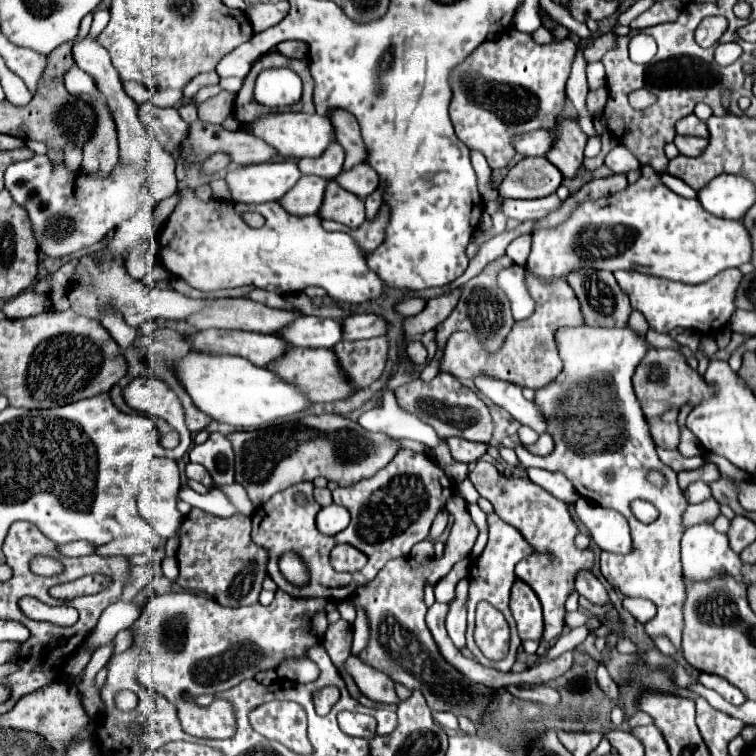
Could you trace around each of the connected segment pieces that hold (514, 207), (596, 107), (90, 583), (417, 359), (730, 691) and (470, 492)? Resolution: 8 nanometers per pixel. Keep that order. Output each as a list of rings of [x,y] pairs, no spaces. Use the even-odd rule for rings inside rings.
[[[556,194],[536,198],[536,200],[502,200],[500,212],[506,218],[524,222],[524,220],[540,220],[554,212],[560,204],[560,198]]]
[[[598,88],[598,90],[592,90],[590,96],[588,96],[588,112],[592,116],[596,116],[598,112],[602,112],[602,106],[606,104],[606,88]]]
[[[84,576],[84,578],[78,578],[74,582],[68,582],[68,584],[60,584],[60,586],[54,586],[50,590],[50,594],[54,598],[64,598],[64,600],[72,600],[76,596],[82,596],[82,594],[94,594],[94,592],[100,592],[102,588],[108,586],[108,580],[104,576]]]
[[[408,342],[408,356],[412,358],[414,364],[424,364],[426,362],[426,348],[422,342]]]
[[[700,674],[698,680],[700,680],[700,684],[704,684],[706,688],[716,690],[724,700],[728,700],[728,702],[734,704],[734,706],[740,706],[740,704],[746,702],[744,694],[742,694],[736,686],[732,686],[730,682],[726,682],[726,680],[720,678],[720,676],[714,676],[714,674]]]
[[[466,478],[466,480],[462,480],[458,486],[456,486],[456,492],[466,500],[466,502],[478,502],[478,498],[480,498],[480,494],[476,492],[476,488],[472,486],[472,482]]]

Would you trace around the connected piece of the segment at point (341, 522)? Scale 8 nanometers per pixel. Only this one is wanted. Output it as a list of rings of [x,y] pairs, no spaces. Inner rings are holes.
[[[338,504],[324,506],[316,516],[316,526],[326,536],[336,536],[340,530],[348,526],[348,522],[350,522],[350,512]]]

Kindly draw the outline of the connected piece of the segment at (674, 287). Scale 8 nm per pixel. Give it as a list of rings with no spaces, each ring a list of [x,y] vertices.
[[[728,268],[716,274],[714,278],[694,286],[680,284],[674,280],[664,280],[664,278],[648,278],[626,270],[616,270],[614,278],[620,284],[620,288],[628,294],[632,308],[640,310],[648,326],[654,328],[656,332],[668,334],[674,328],[686,328],[686,330],[698,330],[702,334],[708,334],[712,330],[726,326],[732,312],[736,310],[734,294],[736,294],[736,286],[740,284],[742,272],[738,268]]]

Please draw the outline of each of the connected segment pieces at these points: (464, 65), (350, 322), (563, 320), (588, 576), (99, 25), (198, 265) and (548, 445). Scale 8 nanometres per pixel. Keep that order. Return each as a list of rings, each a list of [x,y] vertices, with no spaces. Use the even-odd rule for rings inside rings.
[[[514,28],[494,40],[484,40],[472,54],[452,68],[450,86],[450,118],[456,136],[470,148],[486,156],[490,168],[506,168],[510,164],[512,134],[522,134],[538,128],[550,130],[554,118],[560,116],[566,100],[564,86],[570,76],[576,42],[536,44],[530,34]]]
[[[352,314],[346,316],[340,324],[342,324],[342,340],[362,340],[386,332],[384,318],[376,314]]]
[[[528,274],[528,288],[532,298],[536,300],[536,312],[522,322],[516,322],[512,332],[508,334],[508,340],[502,350],[496,354],[488,354],[476,338],[464,332],[456,332],[448,338],[444,356],[440,360],[440,372],[448,372],[456,376],[458,380],[472,380],[476,374],[492,374],[496,378],[504,378],[510,382],[516,382],[520,386],[528,386],[532,390],[546,386],[556,378],[556,374],[562,370],[560,356],[556,354],[556,342],[554,342],[554,330],[560,326],[582,326],[582,314],[580,304],[574,296],[574,290],[568,286],[566,280],[554,282],[552,286],[542,286],[542,282],[536,282],[532,274]]]
[[[580,570],[576,574],[574,586],[580,592],[580,596],[586,596],[594,604],[602,606],[602,604],[608,602],[608,592],[606,592],[606,588],[602,586],[602,582],[596,578],[596,574],[592,570]]]
[[[96,10],[94,12],[94,22],[92,22],[92,28],[90,28],[90,34],[94,36],[94,38],[98,38],[98,34],[106,28],[106,24],[108,24],[108,10]]]
[[[184,188],[178,192],[180,202],[176,204],[174,212],[168,216],[162,232],[160,232],[160,260],[162,266],[188,282],[192,288],[214,292],[220,288],[236,288],[252,284],[262,290],[276,292],[280,296],[290,296],[304,292],[308,286],[320,286],[328,292],[334,302],[348,302],[360,304],[382,294],[384,284],[372,270],[366,266],[366,256],[358,248],[358,244],[344,232],[326,232],[320,226],[318,216],[292,216],[288,214],[278,202],[264,202],[264,204],[240,204],[234,200],[200,200],[192,188]],[[256,210],[266,218],[266,224],[258,230],[246,226],[242,222],[242,212]]]
[[[542,434],[540,438],[538,438],[538,442],[536,444],[528,444],[526,448],[532,452],[532,454],[548,454],[548,452],[552,452],[552,446],[554,446],[554,442],[552,442],[552,438],[548,436],[548,434]]]

